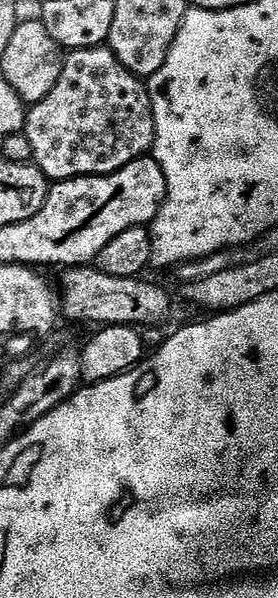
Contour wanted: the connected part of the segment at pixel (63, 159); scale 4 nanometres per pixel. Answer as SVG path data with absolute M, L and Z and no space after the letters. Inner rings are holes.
M99 47L96 49L71 49L65 54L60 79L56 79L56 87L45 94L35 105L31 104L26 110L26 128L24 138L30 144L30 149L34 152L32 156L33 164L37 165L51 182L71 181L74 177L103 177L105 173L114 173L120 167L132 163L138 157L147 156L154 148L154 112L150 102L150 90L147 82L143 78L128 72L116 59L116 55L108 47Z

